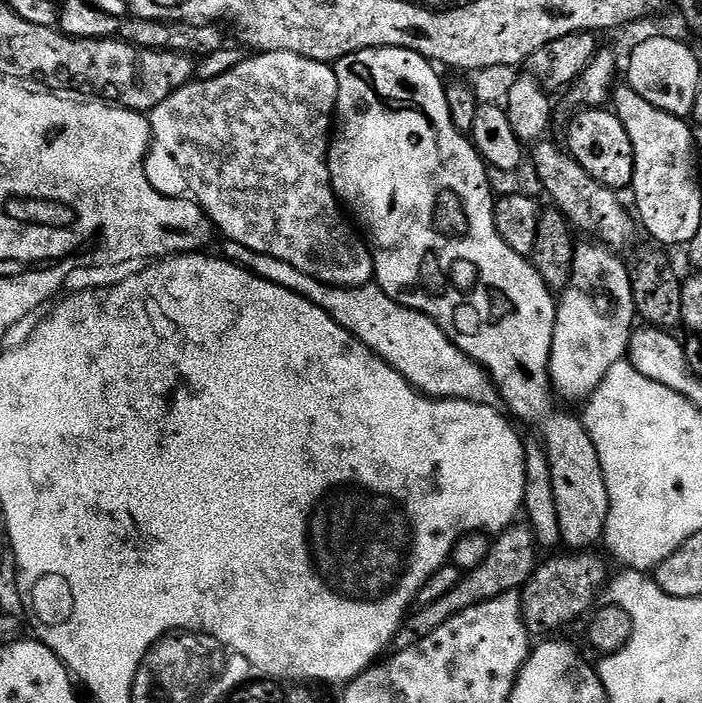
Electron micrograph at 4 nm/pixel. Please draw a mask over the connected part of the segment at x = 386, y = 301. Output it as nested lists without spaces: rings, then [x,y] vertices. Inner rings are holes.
[[[231,242],[223,245],[223,259],[232,264],[240,264],[255,276],[261,276],[266,282],[274,282],[274,286],[286,286],[286,290],[294,290],[302,298],[314,302],[338,326],[342,326],[354,338],[358,338],[378,358],[382,358],[406,382],[416,387],[416,391],[437,400],[469,400],[475,404],[495,405],[498,393],[492,377],[475,364],[443,330],[426,314],[418,310],[410,310],[387,296],[376,283],[364,284],[361,288],[329,288],[327,284],[310,278],[310,274],[302,274],[294,270],[288,262],[278,262],[278,258],[270,258],[270,254],[258,254],[254,250],[246,250],[246,246],[238,246]]]

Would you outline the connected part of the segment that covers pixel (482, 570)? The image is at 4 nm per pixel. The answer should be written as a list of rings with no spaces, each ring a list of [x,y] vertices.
[[[524,522],[511,524],[493,540],[496,541],[493,542],[492,549],[485,554],[484,561],[469,576],[462,577],[449,592],[442,593],[437,600],[430,601],[425,608],[417,607],[405,619],[400,626],[400,631],[396,634],[395,651],[401,652],[414,646],[422,636],[438,630],[438,626],[442,626],[442,622],[454,618],[454,614],[458,614],[470,606],[478,606],[490,598],[498,598],[498,594],[523,589],[524,585],[528,583],[528,579],[536,573],[538,567],[538,559],[536,560],[538,545],[531,527]]]

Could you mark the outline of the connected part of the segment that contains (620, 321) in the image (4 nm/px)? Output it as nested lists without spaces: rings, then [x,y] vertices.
[[[599,242],[576,244],[576,253],[572,263],[572,277],[563,292],[559,293],[554,322],[554,338],[550,346],[550,374],[555,395],[561,401],[587,401],[598,390],[602,378],[610,374],[610,366],[628,355],[628,344],[637,323],[636,303],[632,293],[632,274],[627,263],[619,260],[613,249],[604,247]]]

